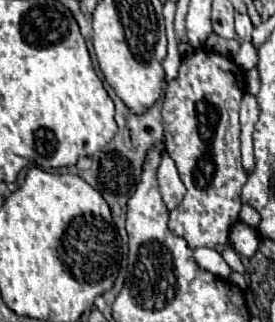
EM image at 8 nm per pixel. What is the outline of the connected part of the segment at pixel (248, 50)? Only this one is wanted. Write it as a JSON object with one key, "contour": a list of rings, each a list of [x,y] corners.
{"contour":[[[243,42],[237,56],[235,56],[235,64],[243,70],[243,72],[249,72],[251,68],[257,66],[257,50],[251,42]]]}

